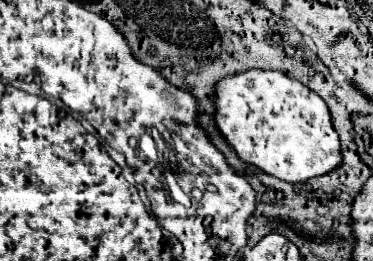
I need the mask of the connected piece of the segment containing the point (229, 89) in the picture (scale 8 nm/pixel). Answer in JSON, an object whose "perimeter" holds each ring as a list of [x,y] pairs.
{"perimeter":[[[246,70],[242,74],[220,80],[216,84],[216,124],[244,162],[254,164],[266,174],[286,182],[306,182],[310,178],[324,176],[336,170],[336,164],[342,164],[340,138],[330,124],[330,110],[326,102],[316,92],[282,72]]]}

